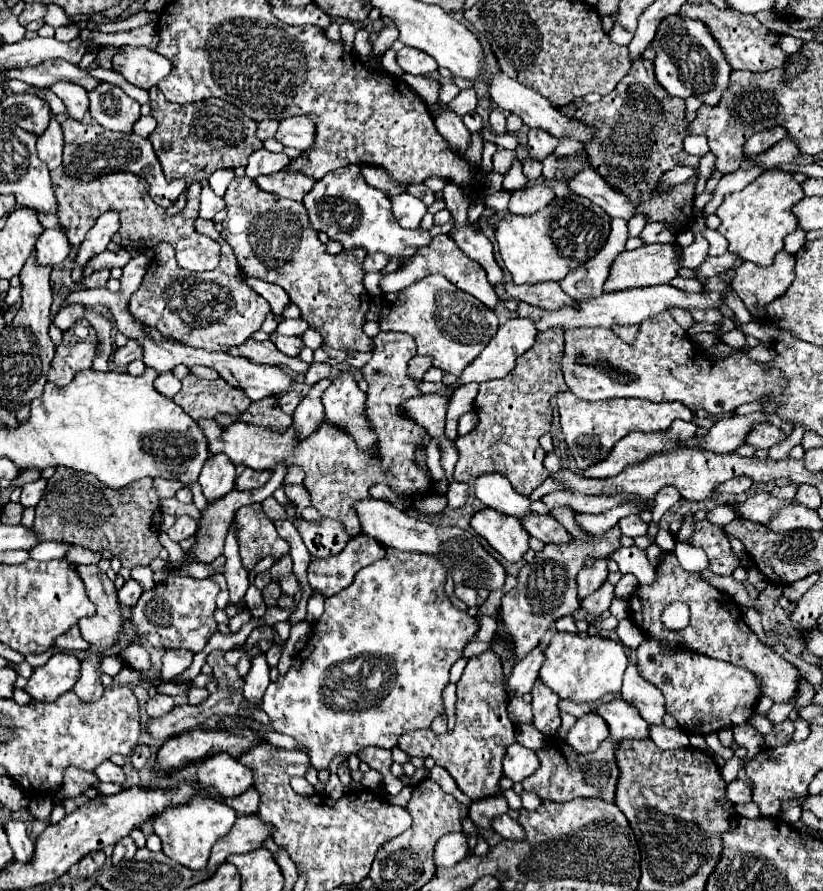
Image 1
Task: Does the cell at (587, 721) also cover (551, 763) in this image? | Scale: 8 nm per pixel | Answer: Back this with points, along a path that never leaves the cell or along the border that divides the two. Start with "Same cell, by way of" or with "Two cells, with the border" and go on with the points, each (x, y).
Two cells, with the border (566, 741), (566, 744), (569, 744), (574, 752), (586, 755), (590, 754), (590, 752), (595, 752), (600, 747), (600, 744), (610, 737)

